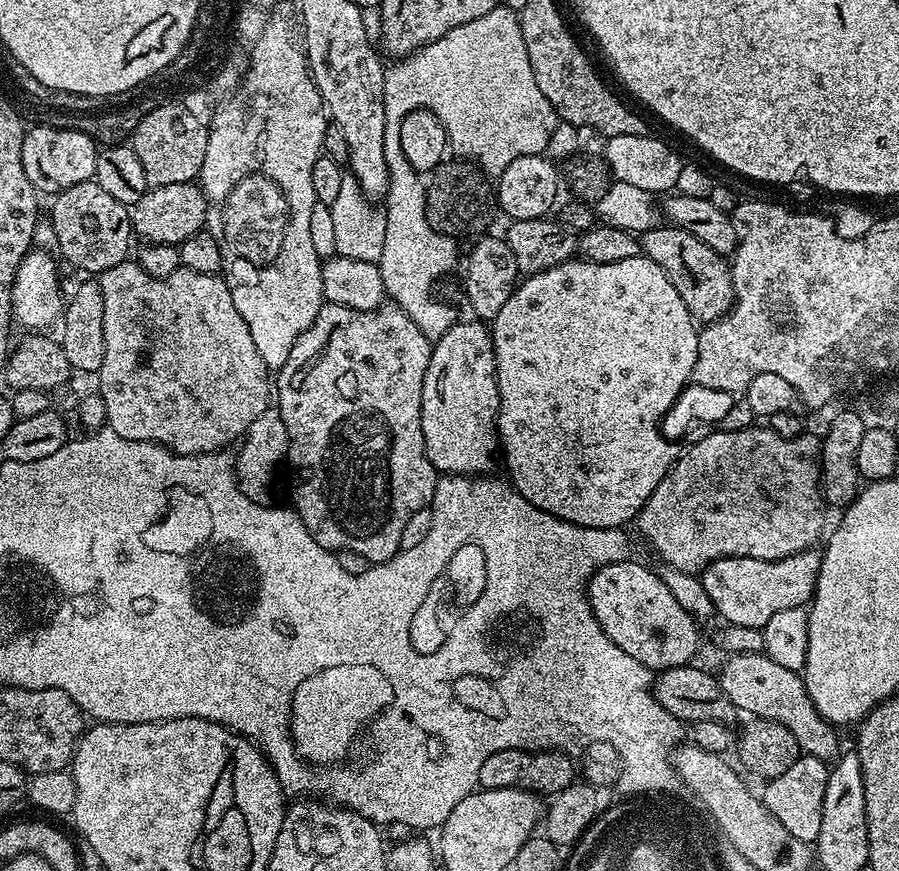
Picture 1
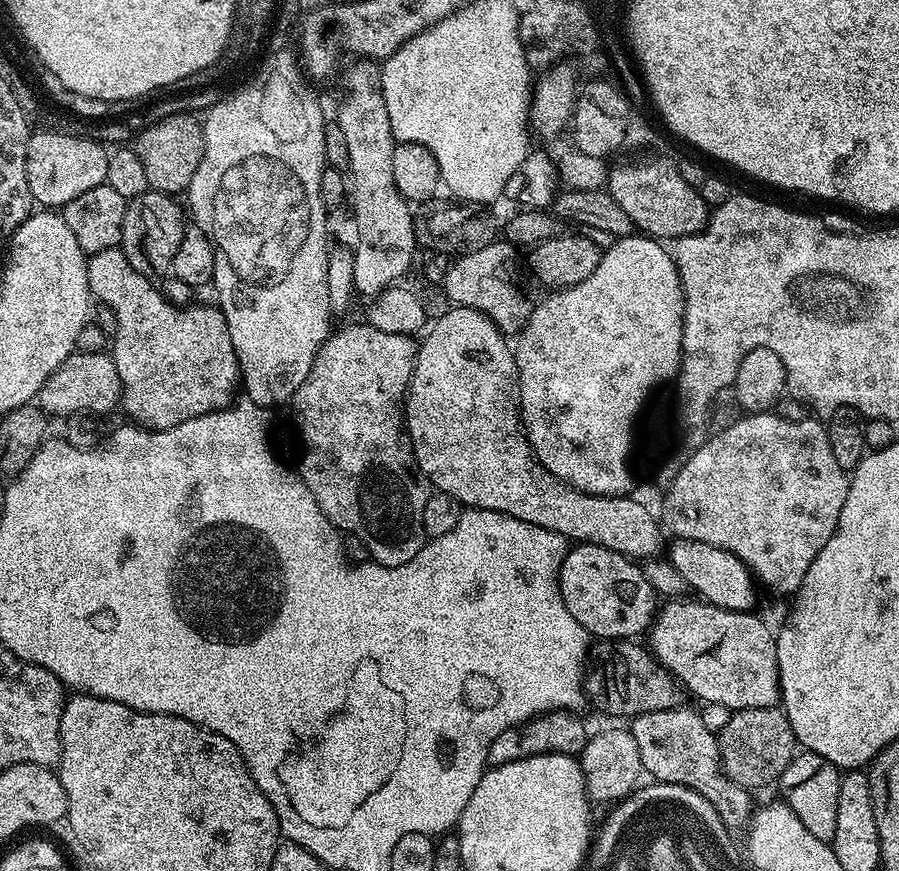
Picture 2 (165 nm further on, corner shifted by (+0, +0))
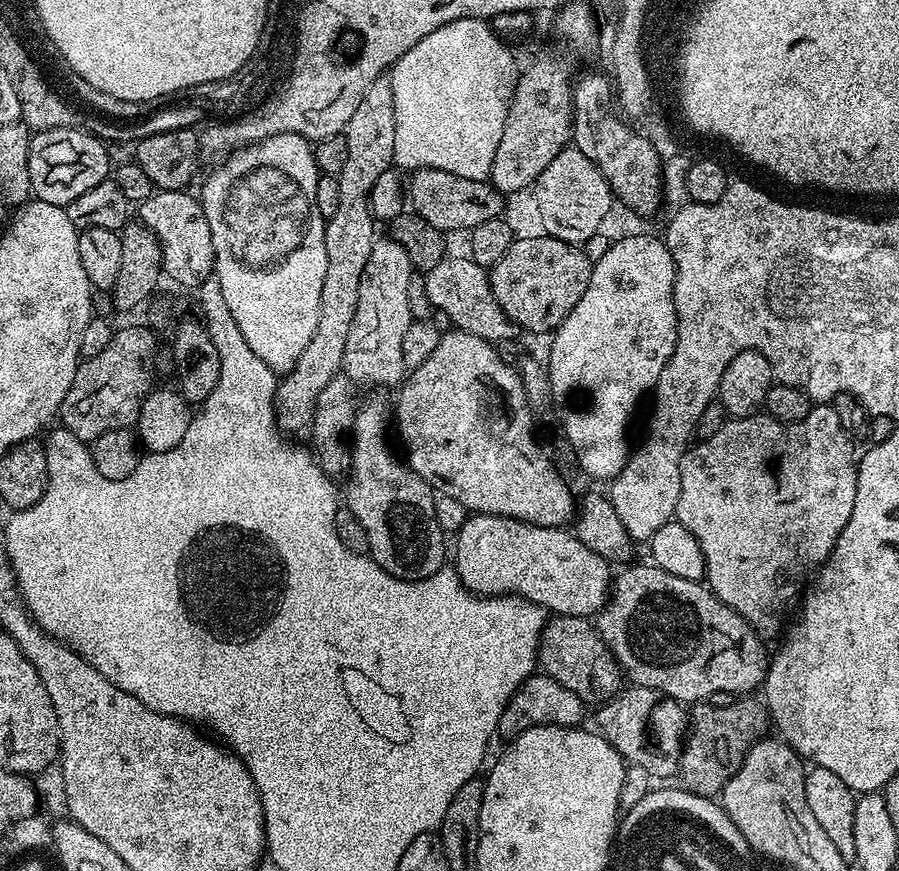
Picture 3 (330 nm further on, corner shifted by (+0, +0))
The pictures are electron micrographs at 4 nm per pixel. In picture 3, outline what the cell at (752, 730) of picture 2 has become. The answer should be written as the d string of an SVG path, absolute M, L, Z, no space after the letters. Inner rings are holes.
M738 698L734 706L714 706L707 702L696 702L690 708L690 723L686 729L684 748L680 752L679 779L684 779L683 787L694 795L719 797L724 791L726 782L744 764L746 754L753 744L765 735L770 728L770 713L763 703L756 698Z

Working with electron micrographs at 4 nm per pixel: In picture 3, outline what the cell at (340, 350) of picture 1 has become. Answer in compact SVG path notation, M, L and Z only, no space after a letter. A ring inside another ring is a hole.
M372 400L369 404L361 403L357 407L356 421L350 437L352 466L343 481L342 500L352 511L354 518L362 522L362 530L366 530L368 539L368 552L376 564L398 580L421 580L445 567L446 533L438 526L434 514L434 489L416 471L409 468L399 455L396 457L392 453L392 448L388 445L388 428L390 432L389 405L387 408L382 401Z

